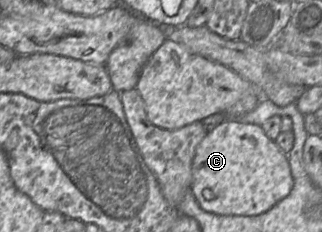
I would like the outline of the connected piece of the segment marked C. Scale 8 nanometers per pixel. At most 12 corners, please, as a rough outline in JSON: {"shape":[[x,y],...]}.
{"shape":[[228,119],[196,148],[190,191],[217,215],[255,216],[292,190],[287,154]]}

